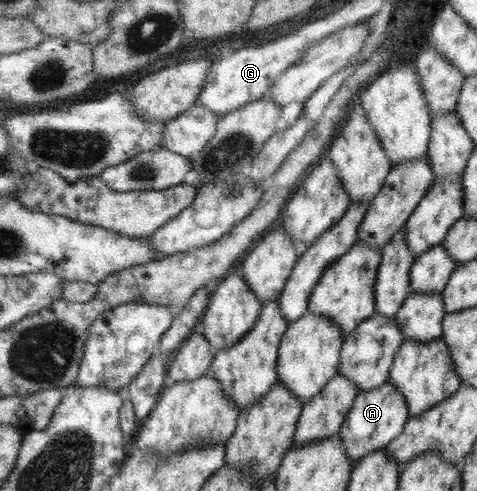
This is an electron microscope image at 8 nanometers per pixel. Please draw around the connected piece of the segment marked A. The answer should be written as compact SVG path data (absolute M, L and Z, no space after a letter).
M386 382L378 388L360 391L338 433L340 440L344 443L346 456L355 464L372 451L384 449L404 430L409 418L405 396L402 396L393 384Z

